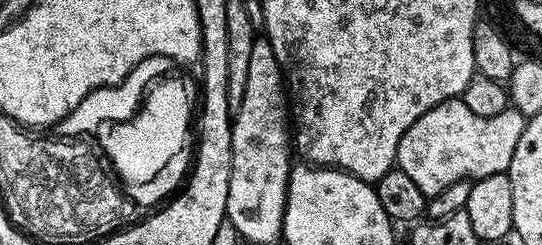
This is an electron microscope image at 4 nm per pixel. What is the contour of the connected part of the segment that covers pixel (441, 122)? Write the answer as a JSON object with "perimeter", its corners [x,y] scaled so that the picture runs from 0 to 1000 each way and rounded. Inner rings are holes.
{"perimeter":[[[832,400],[793,441],[793,457],[786,457],[745,543],[734,588],[731,678],[749,702],[764,751],[771,751],[777,792],[784,800],[815,784],[815,767],[839,743],[928,710],[941,686],[941,653],[948,653],[948,604],[956,604],[956,571],[963,571],[969,510],[967,469],[948,445],[919,457],[919,473],[882,473],[860,441],[854,408]]]}

